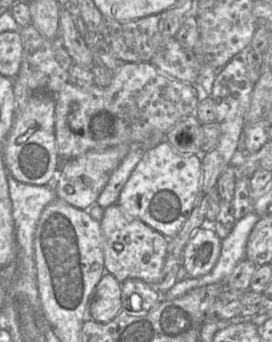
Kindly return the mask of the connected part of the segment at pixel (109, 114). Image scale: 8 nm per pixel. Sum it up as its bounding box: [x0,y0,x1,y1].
[54,62,199,160]

